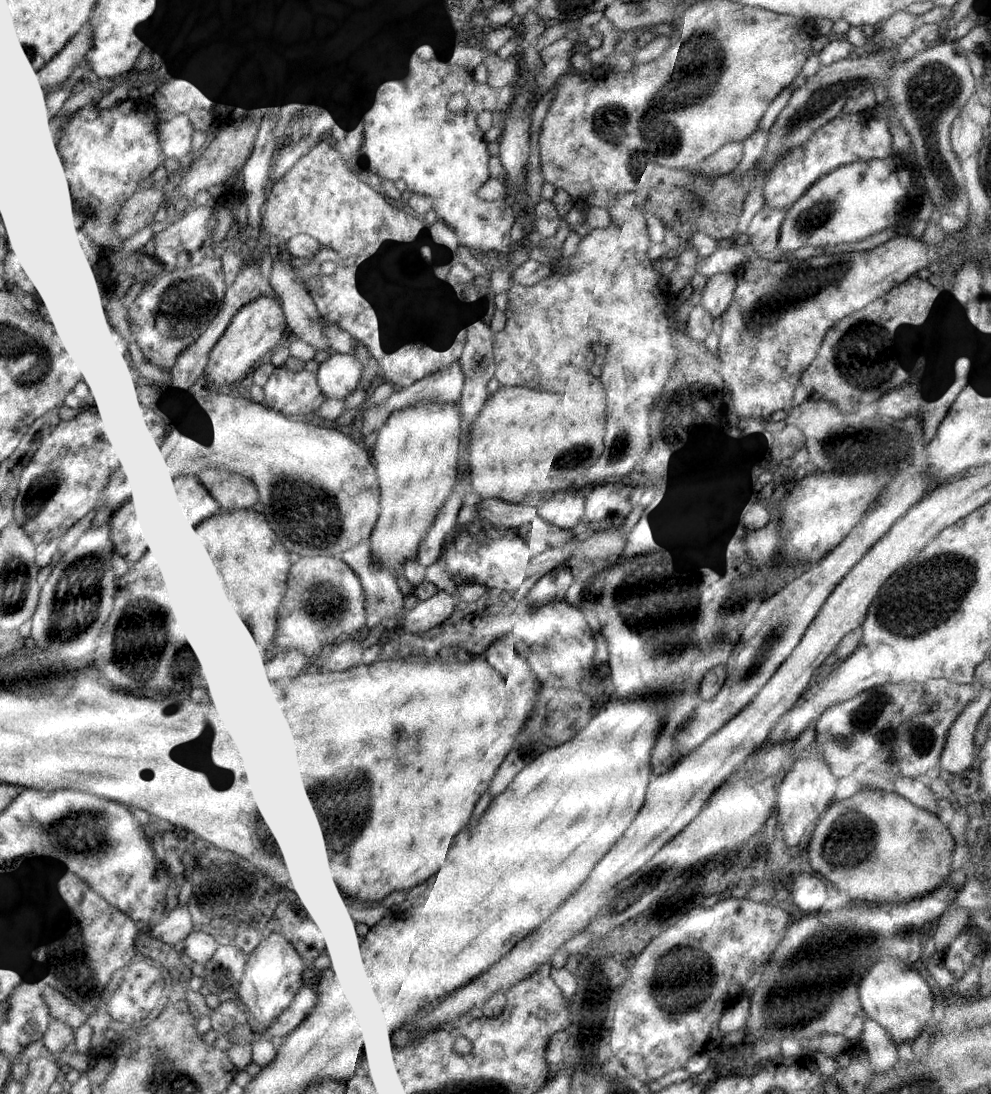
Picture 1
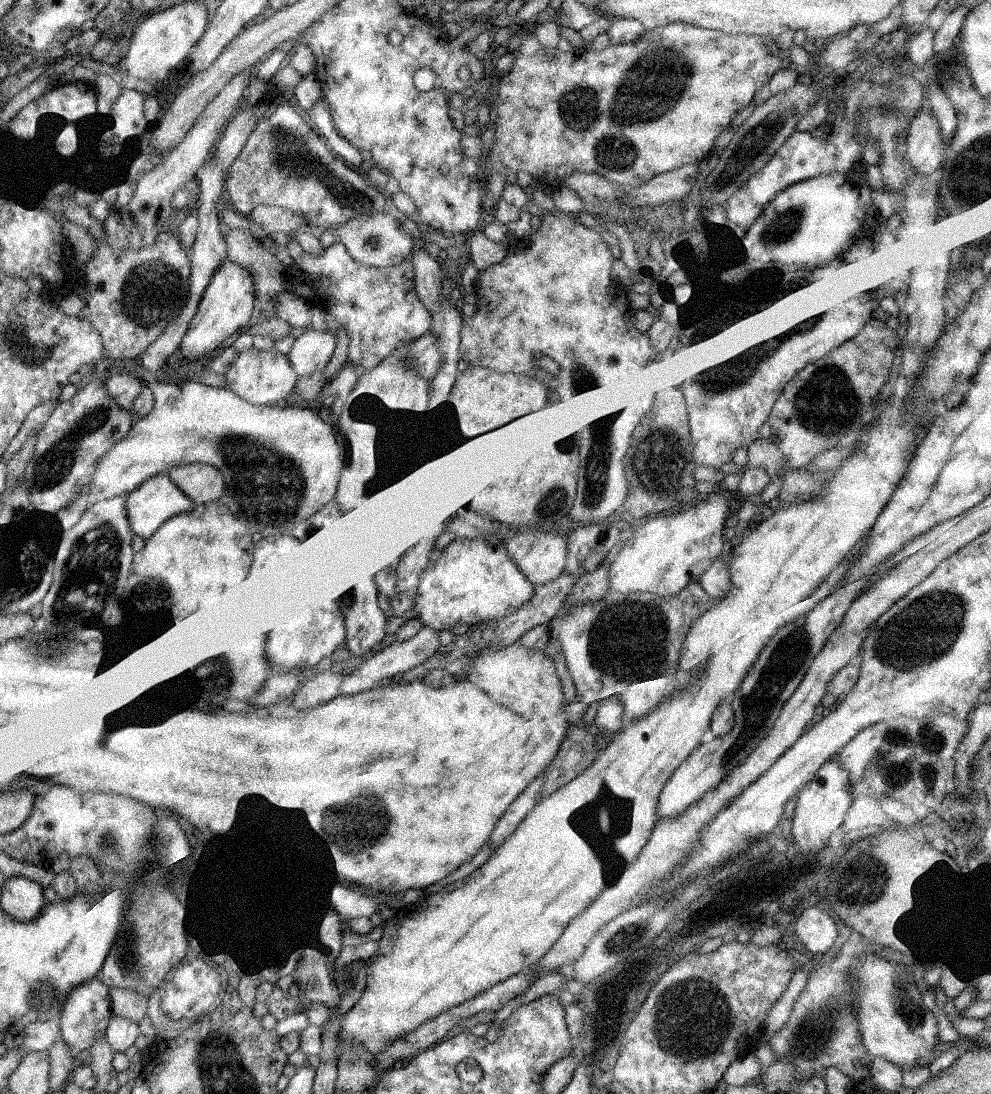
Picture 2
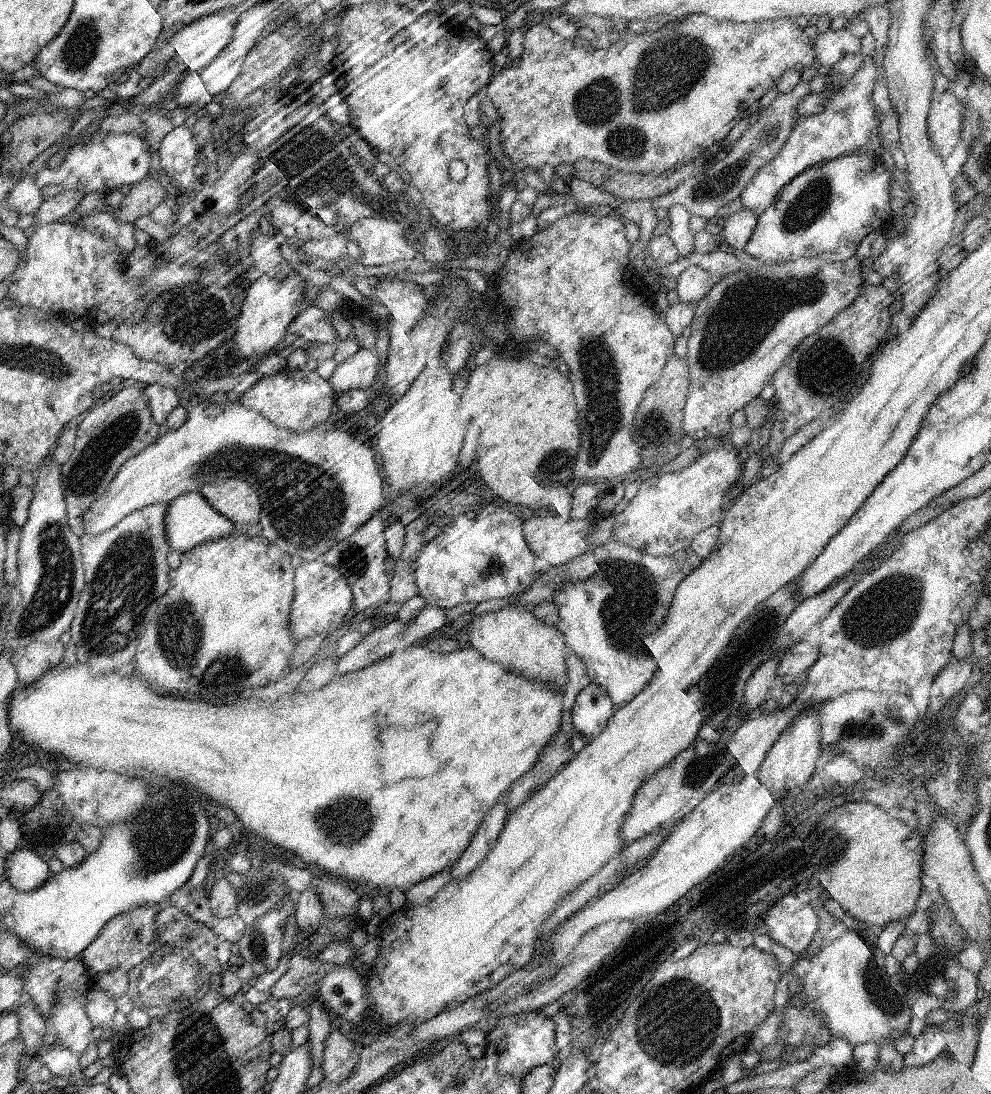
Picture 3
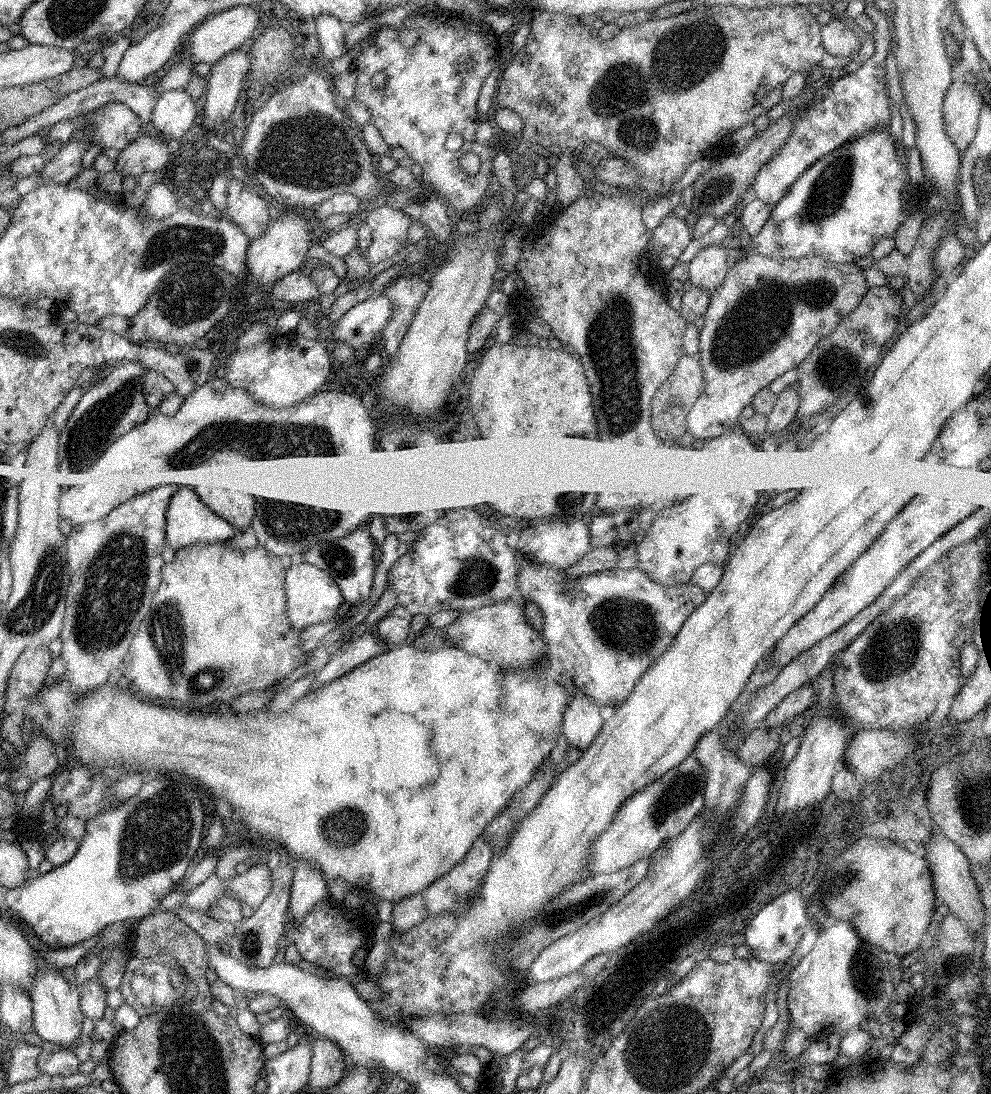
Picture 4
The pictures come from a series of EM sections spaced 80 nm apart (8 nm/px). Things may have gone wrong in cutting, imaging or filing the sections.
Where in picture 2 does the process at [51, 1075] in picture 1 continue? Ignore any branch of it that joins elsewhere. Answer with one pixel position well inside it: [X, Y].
[102, 1055]

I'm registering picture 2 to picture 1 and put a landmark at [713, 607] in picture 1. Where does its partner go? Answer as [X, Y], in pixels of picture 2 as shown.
[686, 655]

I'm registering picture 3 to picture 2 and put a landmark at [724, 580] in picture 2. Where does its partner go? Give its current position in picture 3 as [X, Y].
[720, 543]

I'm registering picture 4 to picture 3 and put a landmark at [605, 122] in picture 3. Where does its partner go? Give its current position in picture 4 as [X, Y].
[617, 111]

